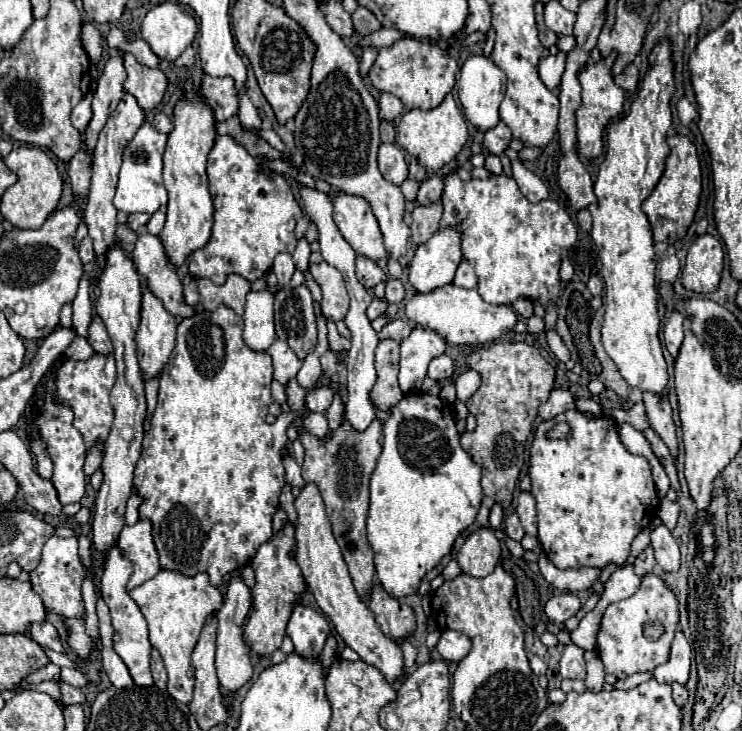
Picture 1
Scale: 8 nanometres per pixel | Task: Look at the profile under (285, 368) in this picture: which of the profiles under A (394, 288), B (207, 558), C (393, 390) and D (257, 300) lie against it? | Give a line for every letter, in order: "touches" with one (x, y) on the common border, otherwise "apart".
A: apart
B: touches (272, 363)
C: apart
D: touches (270, 344)

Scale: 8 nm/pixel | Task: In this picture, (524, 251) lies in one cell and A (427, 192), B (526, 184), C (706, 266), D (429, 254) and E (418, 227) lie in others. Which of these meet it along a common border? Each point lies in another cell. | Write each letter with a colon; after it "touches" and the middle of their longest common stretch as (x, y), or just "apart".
A: touches (443, 187)
B: touches (524, 195)
C: apart
D: touches (459, 238)
E: touches (441, 214)

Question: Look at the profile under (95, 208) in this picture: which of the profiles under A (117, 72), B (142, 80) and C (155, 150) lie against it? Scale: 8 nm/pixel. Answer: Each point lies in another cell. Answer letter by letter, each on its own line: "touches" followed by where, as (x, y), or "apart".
A: touches (106, 121)
B: touches (136, 102)
C: touches (121, 163)

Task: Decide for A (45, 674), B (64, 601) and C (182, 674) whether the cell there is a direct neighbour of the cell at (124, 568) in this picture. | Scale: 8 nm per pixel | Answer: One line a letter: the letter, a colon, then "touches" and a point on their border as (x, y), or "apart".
A: apart
B: apart
C: touches (142, 615)

